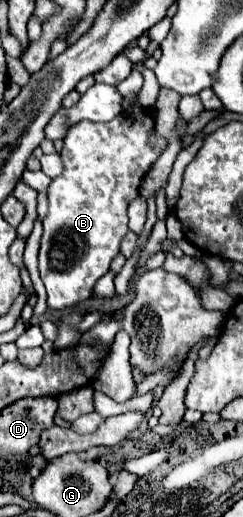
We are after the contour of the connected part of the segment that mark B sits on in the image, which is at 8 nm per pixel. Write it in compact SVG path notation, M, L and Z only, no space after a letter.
M148 110L138 116L120 114L106 124L84 120L68 130L64 138L64 148L60 152L64 172L48 186L48 214L44 218L44 236L38 254L40 278L48 294L48 308L64 310L88 300L92 296L94 284L110 270L110 262L118 254L120 240L128 230L128 202L138 196L142 178L160 156L158 150L148 146L150 134L154 134L154 118Z

